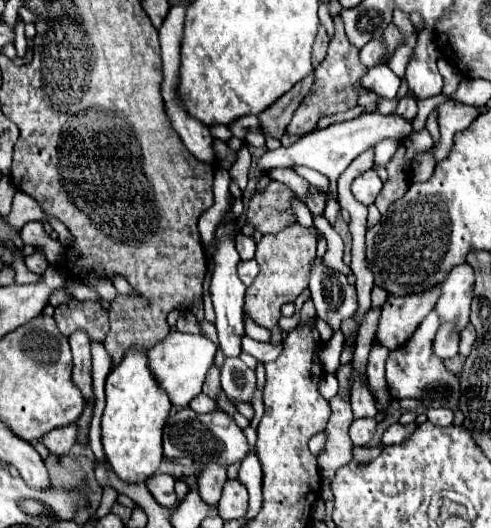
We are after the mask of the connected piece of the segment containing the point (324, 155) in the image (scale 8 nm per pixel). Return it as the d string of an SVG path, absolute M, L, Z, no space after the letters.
M378 111L374 113L362 113L356 119L350 121L342 121L342 123L334 123L328 125L324 129L316 129L304 137L300 137L296 143L292 143L290 147L280 147L276 151L266 151L258 163L256 163L256 171L258 175L266 175L272 169L282 169L282 167L310 167L320 171L322 175L326 175L332 181L332 197L336 197L336 181L338 177L346 171L346 167L364 151L372 149L374 145L378 145L384 139L394 139L394 141L402 141L406 137L410 137L414 133L412 121L406 121L402 117L396 117L396 113L388 113L382 115Z

